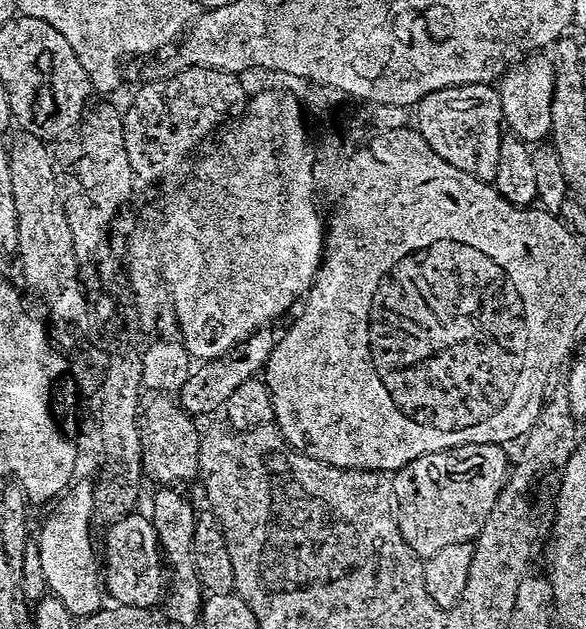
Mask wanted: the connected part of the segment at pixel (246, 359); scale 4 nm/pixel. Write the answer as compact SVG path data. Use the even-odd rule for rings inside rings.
M271 330L254 332L249 338L243 340L235 348L230 348L227 353L217 360L202 361L192 371L188 381L177 393L177 403L192 417L207 416L210 412L222 409L229 402L229 394L237 390L246 380L256 379L266 369L267 360L271 357L271 351L275 348L277 336Z

